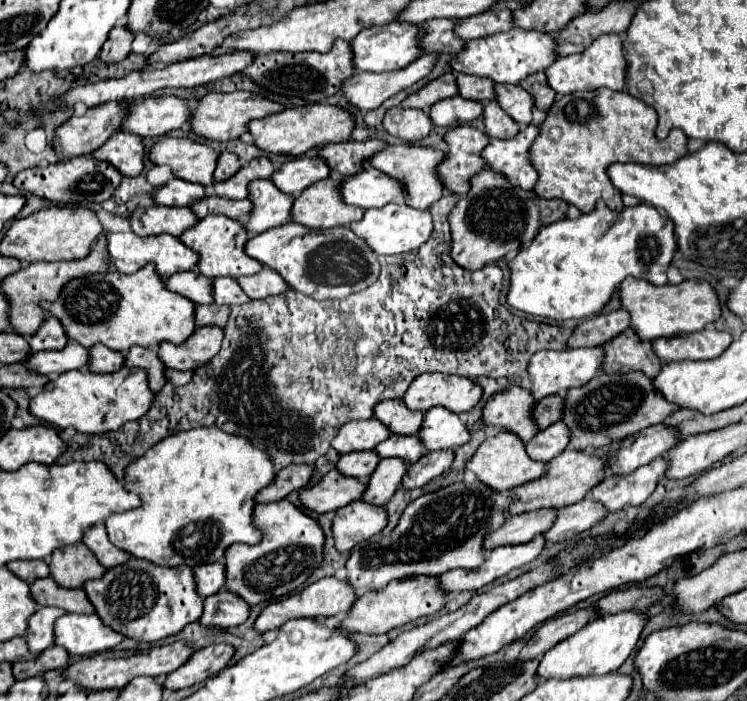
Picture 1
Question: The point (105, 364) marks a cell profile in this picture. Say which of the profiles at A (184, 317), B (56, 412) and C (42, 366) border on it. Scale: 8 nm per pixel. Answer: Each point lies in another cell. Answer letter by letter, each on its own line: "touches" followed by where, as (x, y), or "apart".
A: touches (108, 347)
B: touches (105, 372)
C: touches (89, 359)

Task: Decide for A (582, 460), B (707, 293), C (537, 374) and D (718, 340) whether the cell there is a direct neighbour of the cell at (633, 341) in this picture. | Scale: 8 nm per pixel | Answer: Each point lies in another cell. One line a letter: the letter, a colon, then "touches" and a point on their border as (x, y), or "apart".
A: apart
B: touches (639, 336)
C: touches (603, 359)
D: touches (655, 353)

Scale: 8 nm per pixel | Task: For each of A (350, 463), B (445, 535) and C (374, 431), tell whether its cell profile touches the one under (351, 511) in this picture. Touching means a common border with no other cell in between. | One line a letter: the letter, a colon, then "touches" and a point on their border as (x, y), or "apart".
A: apart
B: touches (360, 542)
C: apart

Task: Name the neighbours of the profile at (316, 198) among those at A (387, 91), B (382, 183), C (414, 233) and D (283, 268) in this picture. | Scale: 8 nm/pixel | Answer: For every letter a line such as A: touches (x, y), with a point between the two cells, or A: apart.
A: apart
B: touches (345, 201)
C: touches (359, 219)
D: touches (319, 229)

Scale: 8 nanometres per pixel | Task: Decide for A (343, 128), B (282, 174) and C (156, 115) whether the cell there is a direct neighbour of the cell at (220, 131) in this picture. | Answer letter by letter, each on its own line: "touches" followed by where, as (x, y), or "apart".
A: touches (263, 117)
B: apart
C: touches (190, 119)

